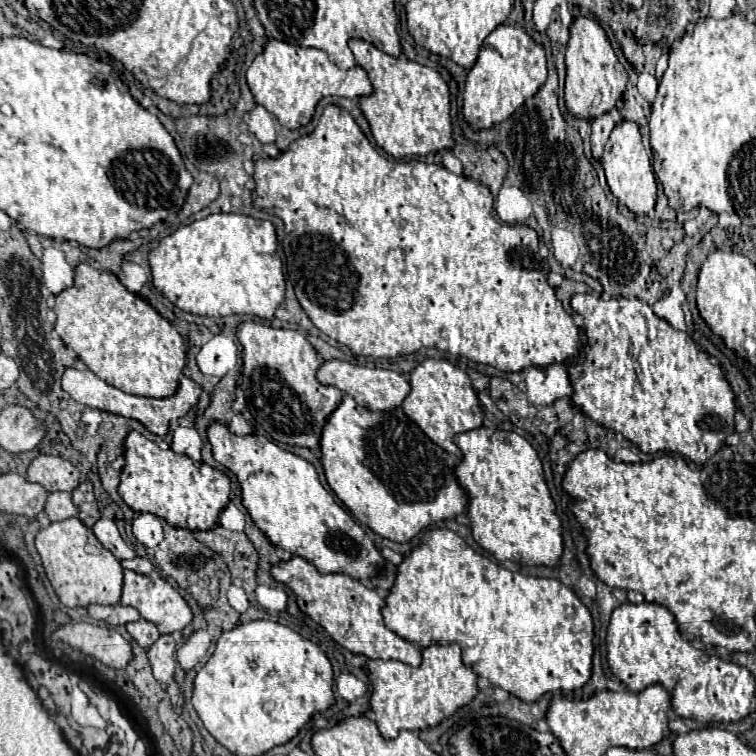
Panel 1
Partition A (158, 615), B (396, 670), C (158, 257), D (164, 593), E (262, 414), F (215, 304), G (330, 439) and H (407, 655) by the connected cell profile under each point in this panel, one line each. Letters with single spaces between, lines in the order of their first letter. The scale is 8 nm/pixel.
A D
B
C F
E
G
H

